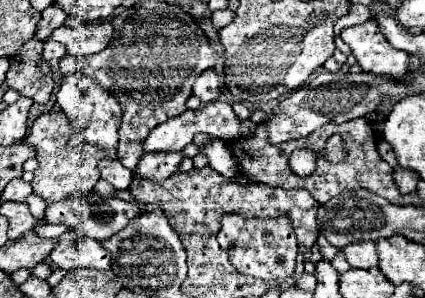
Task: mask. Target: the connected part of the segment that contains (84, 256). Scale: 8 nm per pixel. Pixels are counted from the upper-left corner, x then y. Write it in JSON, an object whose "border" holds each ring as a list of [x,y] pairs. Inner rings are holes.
{"border":[[[68,232],[60,236],[58,246],[50,254],[52,262],[64,270],[108,270],[110,268],[110,254],[98,240],[84,238],[82,234]]]}

